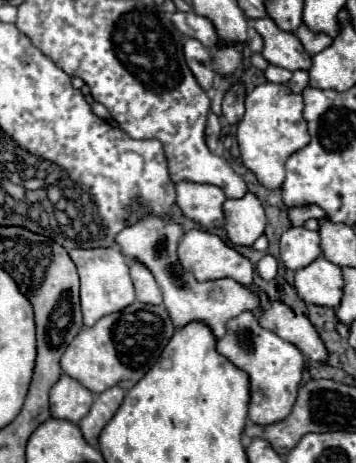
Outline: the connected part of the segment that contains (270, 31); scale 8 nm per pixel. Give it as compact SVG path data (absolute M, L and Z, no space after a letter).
M269 17L257 19L253 23L255 23L257 33L261 33L261 37L265 41L263 57L271 65L277 65L277 67L283 67L283 69L289 69L289 71L297 71L297 69L309 71L311 57L293 33L281 31L273 23L273 19L269 19Z

